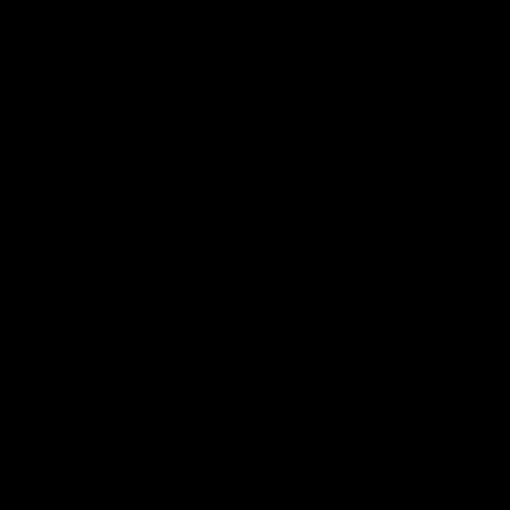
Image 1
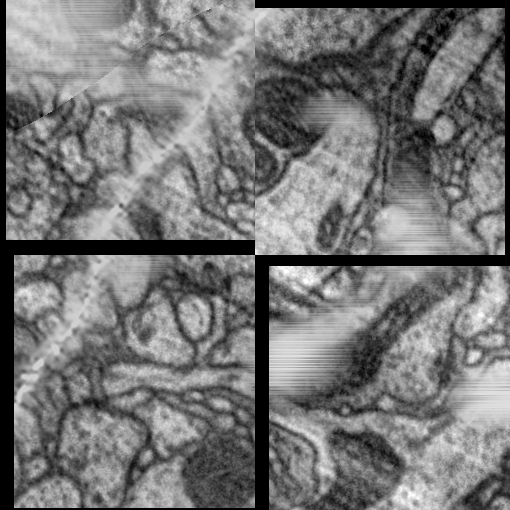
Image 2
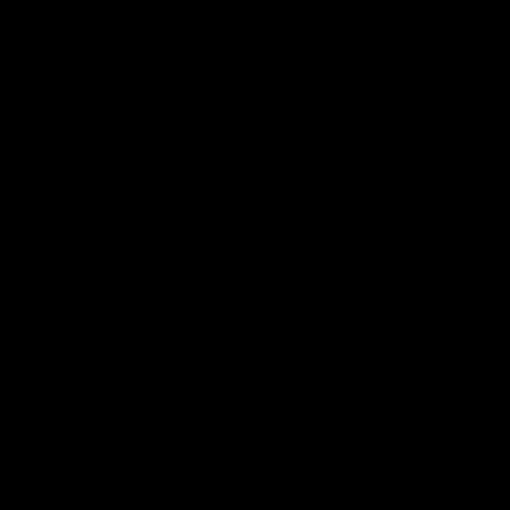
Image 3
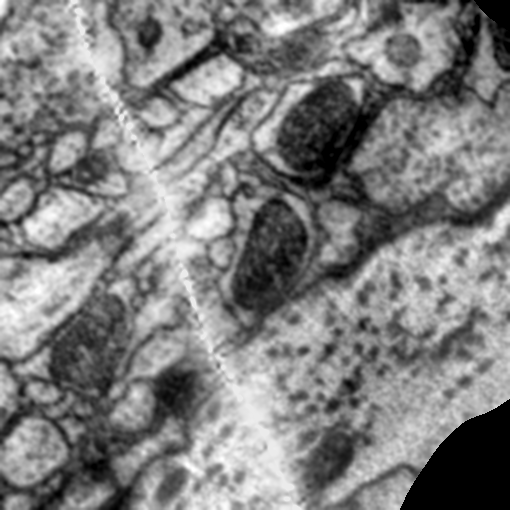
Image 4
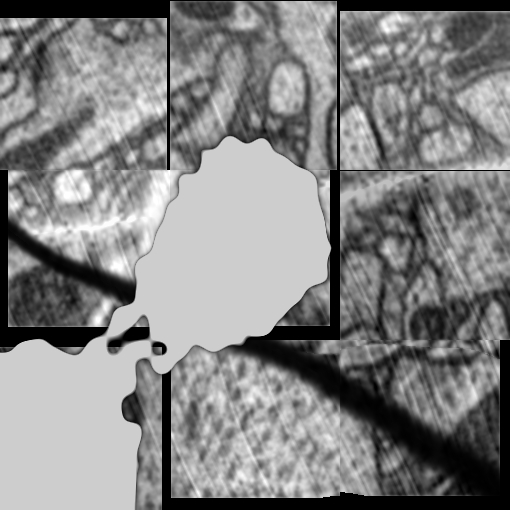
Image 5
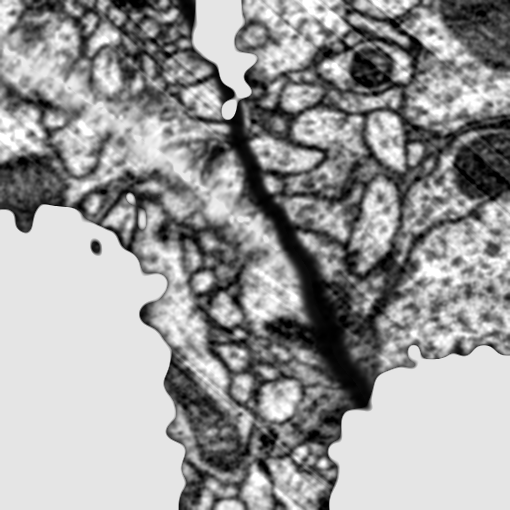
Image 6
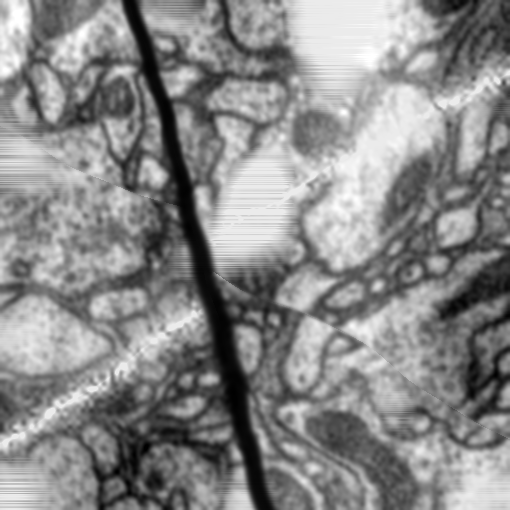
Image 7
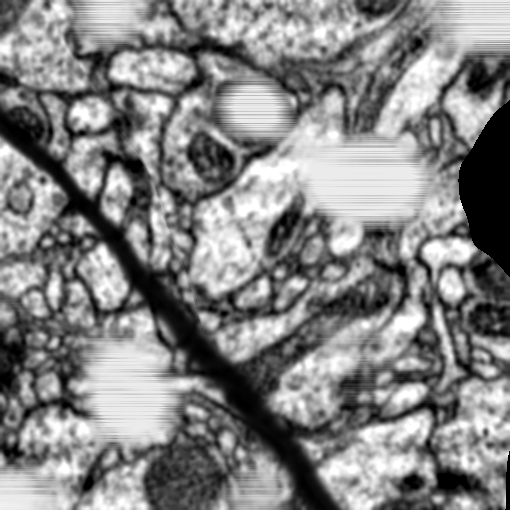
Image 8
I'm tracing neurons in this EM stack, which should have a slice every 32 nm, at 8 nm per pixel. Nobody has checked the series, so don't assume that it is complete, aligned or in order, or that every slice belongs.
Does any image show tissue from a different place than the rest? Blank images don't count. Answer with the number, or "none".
4

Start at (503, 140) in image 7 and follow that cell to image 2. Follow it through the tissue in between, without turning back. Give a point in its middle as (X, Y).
(445, 131)

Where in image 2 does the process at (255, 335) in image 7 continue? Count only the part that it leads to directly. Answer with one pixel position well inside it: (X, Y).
(194, 311)

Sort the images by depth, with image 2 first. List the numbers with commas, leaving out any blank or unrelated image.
2, 8, 6, 5, 7

